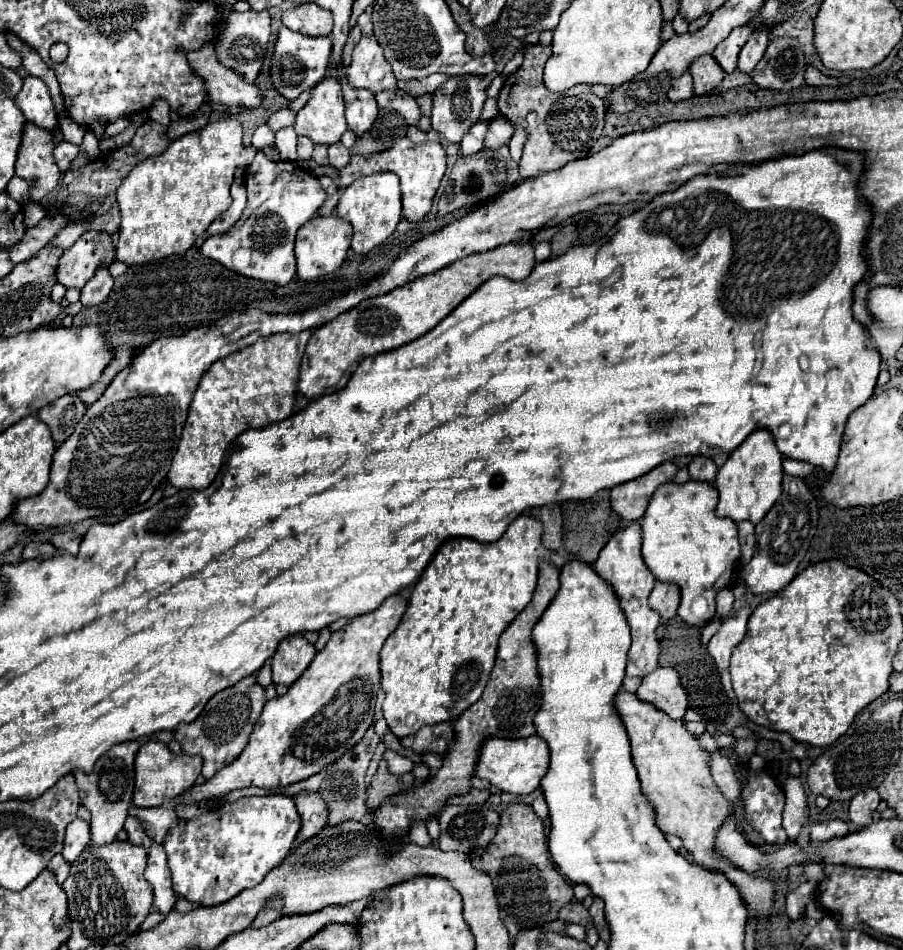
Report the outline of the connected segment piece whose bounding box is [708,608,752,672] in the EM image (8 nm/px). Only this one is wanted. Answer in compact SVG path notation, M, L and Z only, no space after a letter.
M742 608L734 616L726 618L720 626L720 630L712 636L708 642L708 652L714 658L718 672L724 672L728 668L728 660L732 654L732 648L746 636L746 622L750 616L750 608Z

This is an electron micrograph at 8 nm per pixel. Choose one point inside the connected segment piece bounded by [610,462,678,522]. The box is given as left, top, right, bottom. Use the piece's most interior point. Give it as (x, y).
(629, 500)

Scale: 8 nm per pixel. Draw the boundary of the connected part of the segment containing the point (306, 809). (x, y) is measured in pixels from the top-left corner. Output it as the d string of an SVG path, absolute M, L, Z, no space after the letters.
M318 794L296 796L294 802L296 802L300 818L302 818L302 828L300 828L300 834L296 840L296 844L300 844L324 828L328 814L326 814L326 804Z

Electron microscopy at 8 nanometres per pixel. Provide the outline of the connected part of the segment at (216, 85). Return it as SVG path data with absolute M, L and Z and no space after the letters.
M214 38L202 50L196 50L188 56L194 72L206 80L210 100L224 106L244 106L244 108L258 108L264 102L264 94L260 86L248 84L242 74L228 70L216 58Z

